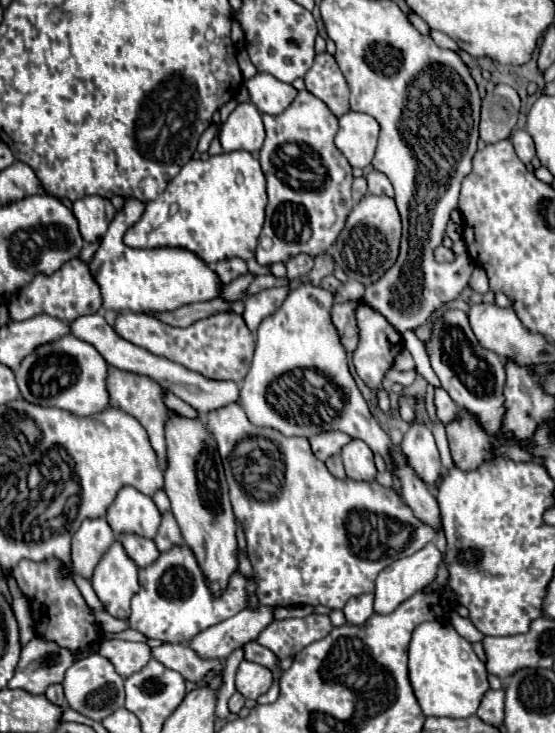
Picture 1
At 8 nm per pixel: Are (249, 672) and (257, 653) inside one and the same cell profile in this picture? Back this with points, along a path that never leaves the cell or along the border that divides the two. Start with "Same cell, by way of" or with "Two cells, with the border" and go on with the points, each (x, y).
Two cells, with the border (243, 660), (253, 661), (254, 663), (259, 663), (260, 665), (264, 665), (264, 667), (268, 667), (268, 669), (273, 670)

